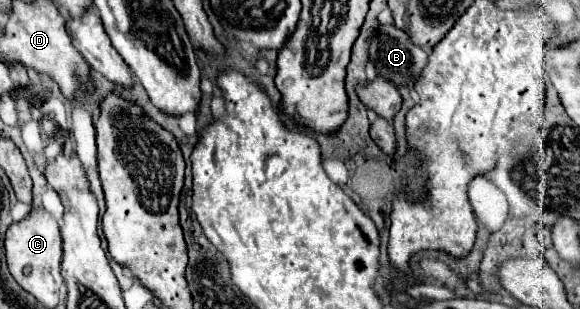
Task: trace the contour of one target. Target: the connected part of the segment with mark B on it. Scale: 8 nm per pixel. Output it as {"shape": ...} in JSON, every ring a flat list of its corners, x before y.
{"shape":[[380,25,370,37,368,37,368,59,374,63,376,73,390,81,396,87,410,87,416,83,416,79,422,75,422,69,428,65,428,51,420,45,412,43,410,35,396,25]]}

